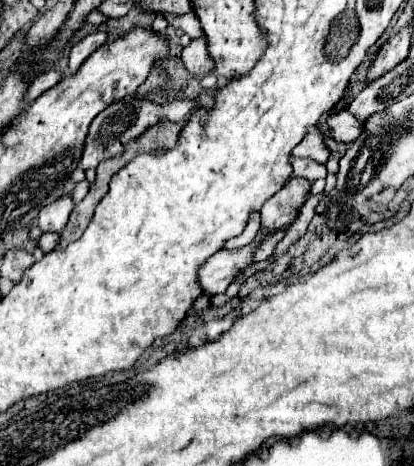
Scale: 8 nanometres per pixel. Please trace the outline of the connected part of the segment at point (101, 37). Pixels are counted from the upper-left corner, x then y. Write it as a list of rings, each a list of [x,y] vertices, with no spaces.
[[[98,30],[98,32],[92,32],[92,34],[84,36],[78,44],[74,44],[74,46],[70,48],[70,56],[68,56],[68,64],[70,64],[72,74],[80,68],[80,64],[82,64],[94,50],[98,50],[104,42],[108,42],[108,38],[110,38],[108,32]]]

